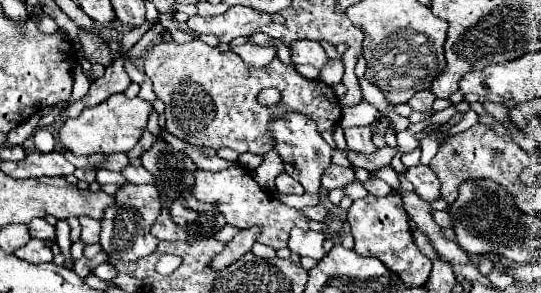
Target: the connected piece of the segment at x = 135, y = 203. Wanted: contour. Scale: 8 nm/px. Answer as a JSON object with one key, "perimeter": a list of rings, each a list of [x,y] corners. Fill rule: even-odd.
{"perimeter":[[[125,183],[115,193],[115,205],[105,209],[103,221],[101,221],[101,245],[103,251],[111,259],[123,259],[123,261],[137,261],[157,249],[157,239],[151,235],[151,225],[157,219],[161,211],[159,203],[159,191],[155,185],[131,185]]]}

